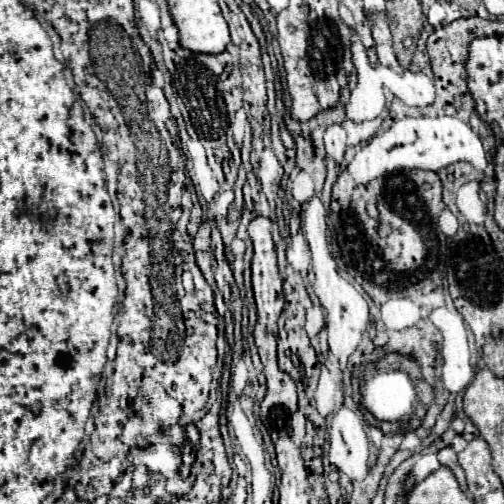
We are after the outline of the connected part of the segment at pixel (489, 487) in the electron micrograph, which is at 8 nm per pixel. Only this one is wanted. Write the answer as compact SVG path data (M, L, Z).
M480 436L470 440L468 446L462 452L458 452L458 462L466 472L468 492L476 502L480 502L484 494L502 488L502 482L492 468L492 454L488 442Z

